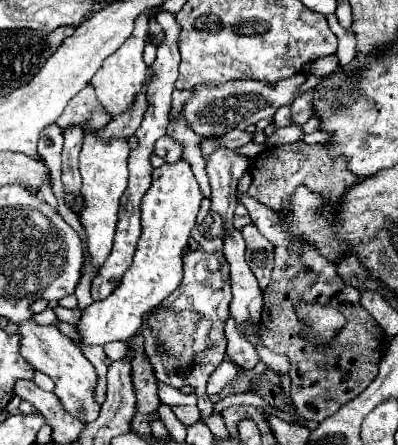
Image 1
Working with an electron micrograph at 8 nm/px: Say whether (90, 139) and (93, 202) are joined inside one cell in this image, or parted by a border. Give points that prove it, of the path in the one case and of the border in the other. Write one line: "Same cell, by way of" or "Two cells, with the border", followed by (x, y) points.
Same cell, by way of (92, 168), (91, 182)

